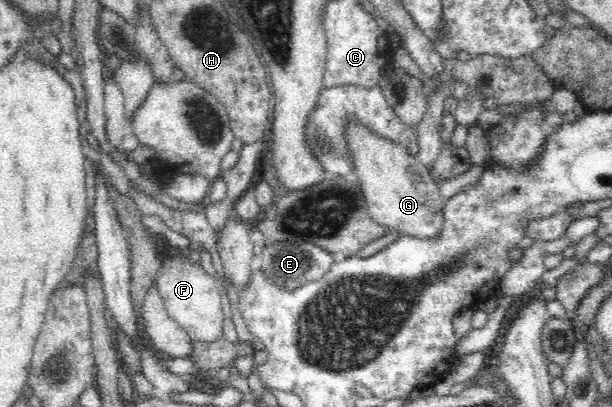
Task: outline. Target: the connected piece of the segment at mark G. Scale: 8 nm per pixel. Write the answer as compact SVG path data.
M358 120L346 124L345 143L353 158L353 178L359 182L370 218L374 222L394 229L400 235L419 239L434 238L444 224L440 182L404 146L374 135L374 131Z

